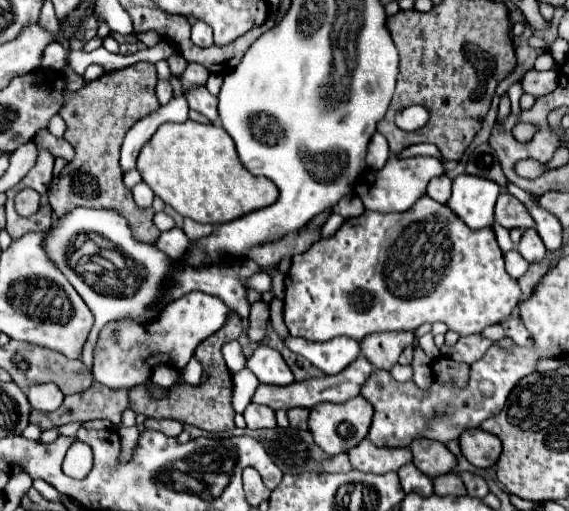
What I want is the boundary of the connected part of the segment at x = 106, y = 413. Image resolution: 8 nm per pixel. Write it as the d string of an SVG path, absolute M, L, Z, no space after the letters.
M95 381L87 391L67 395L55 413L31 411L29 423L39 425L41 431L91 419L107 419L113 425L119 425L125 409L129 409L129 389L109 389Z

